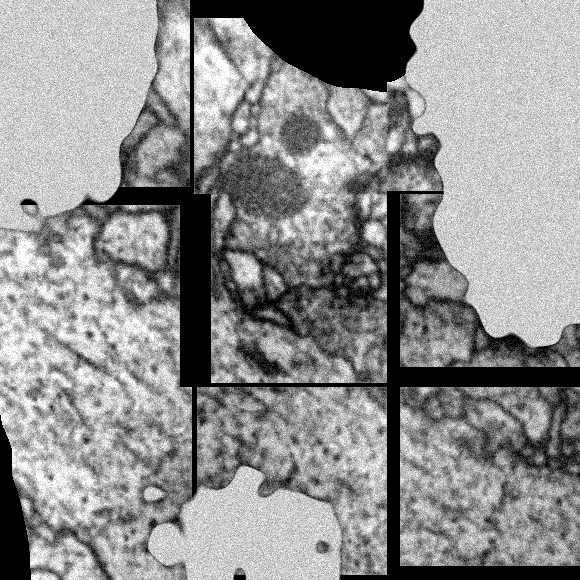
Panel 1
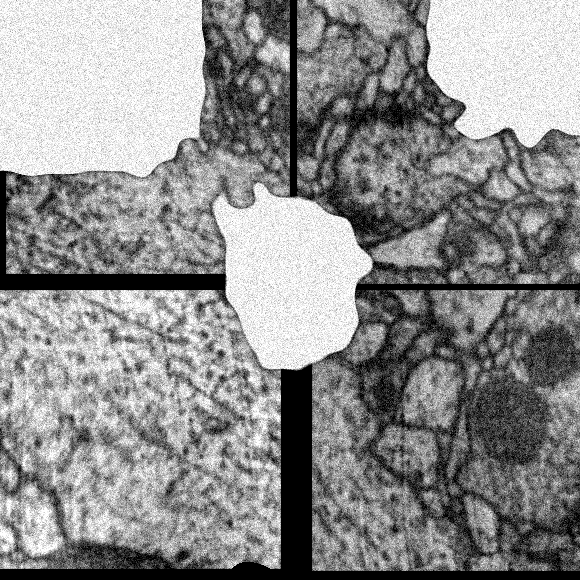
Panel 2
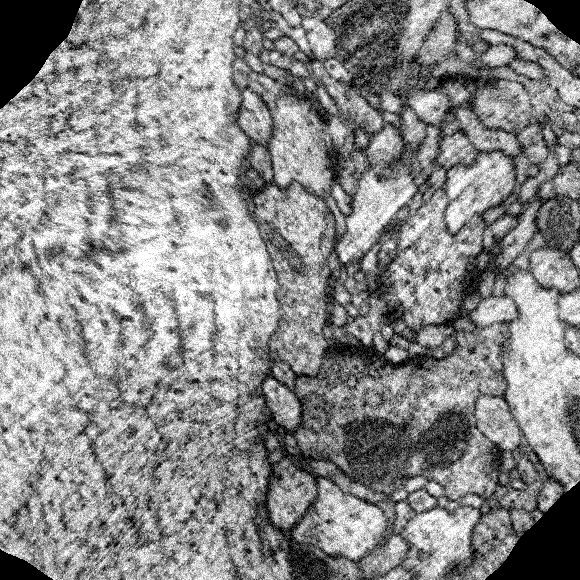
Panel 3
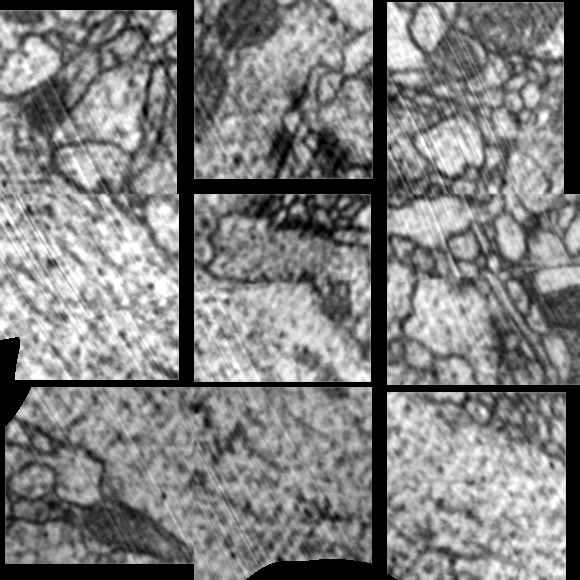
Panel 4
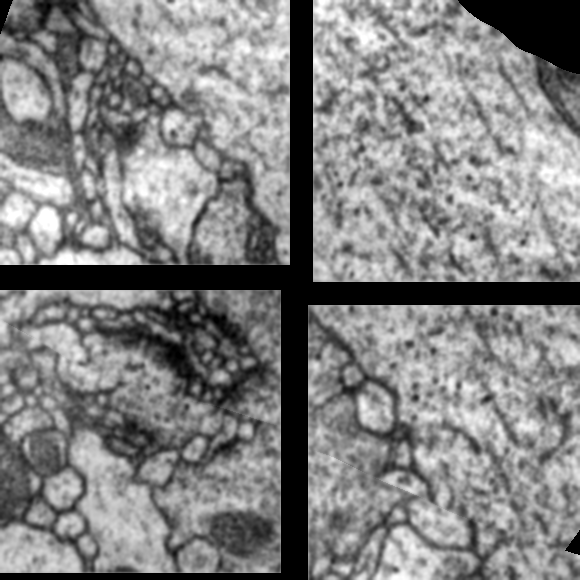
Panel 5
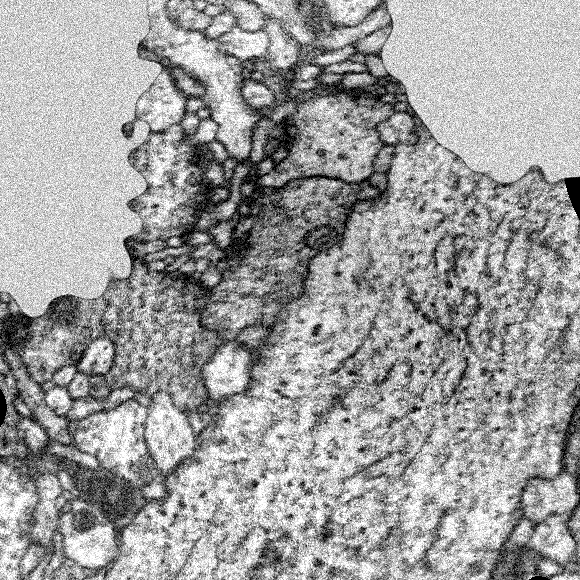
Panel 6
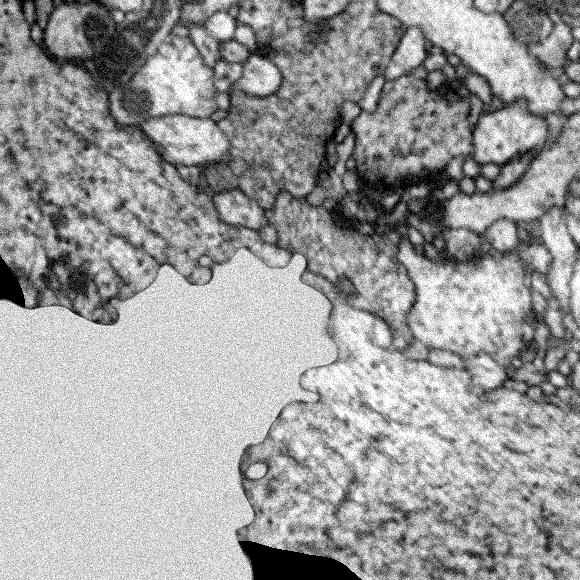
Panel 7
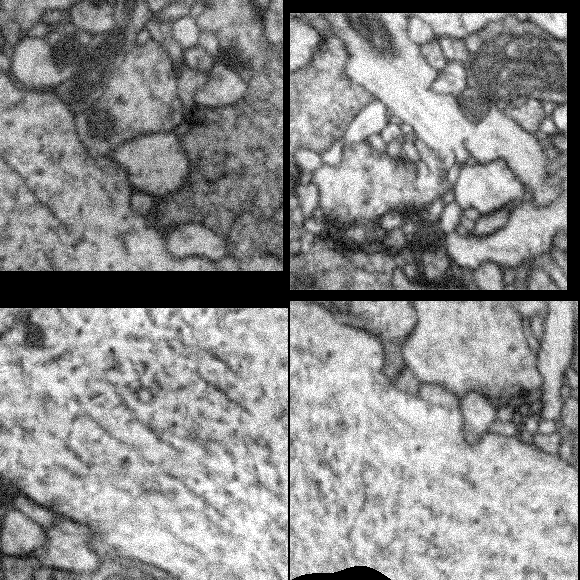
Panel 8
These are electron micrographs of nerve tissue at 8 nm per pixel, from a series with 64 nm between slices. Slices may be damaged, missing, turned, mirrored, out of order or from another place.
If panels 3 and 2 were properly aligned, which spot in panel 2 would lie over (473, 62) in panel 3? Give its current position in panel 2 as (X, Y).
(579, 217)

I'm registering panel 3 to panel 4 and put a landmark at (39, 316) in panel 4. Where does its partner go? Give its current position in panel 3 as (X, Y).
(122, 460)

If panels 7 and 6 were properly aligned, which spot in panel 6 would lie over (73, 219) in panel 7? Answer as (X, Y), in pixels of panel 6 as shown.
(267, 533)

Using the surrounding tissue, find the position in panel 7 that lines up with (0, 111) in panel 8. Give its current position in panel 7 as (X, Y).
(33, 80)

